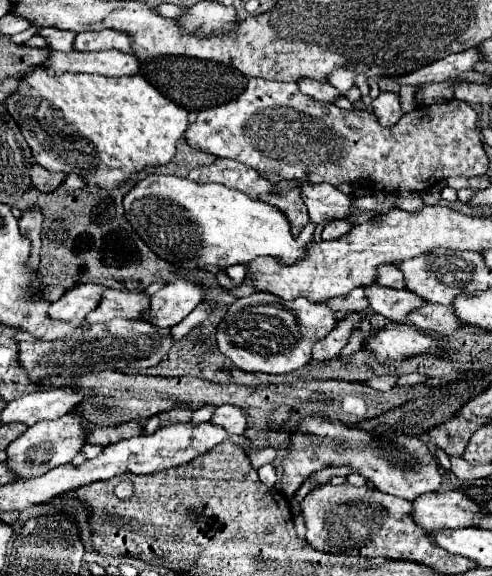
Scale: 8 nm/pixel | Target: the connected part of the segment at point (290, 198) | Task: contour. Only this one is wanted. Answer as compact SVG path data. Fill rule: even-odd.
M290 191L286 195L260 195L262 203L268 203L272 207L276 207L278 211L284 213L286 219L290 219L290 227L294 237L300 235L300 231L304 229L304 225L310 221L310 217L306 215L306 207L302 203L302 197L298 195L298 191Z

